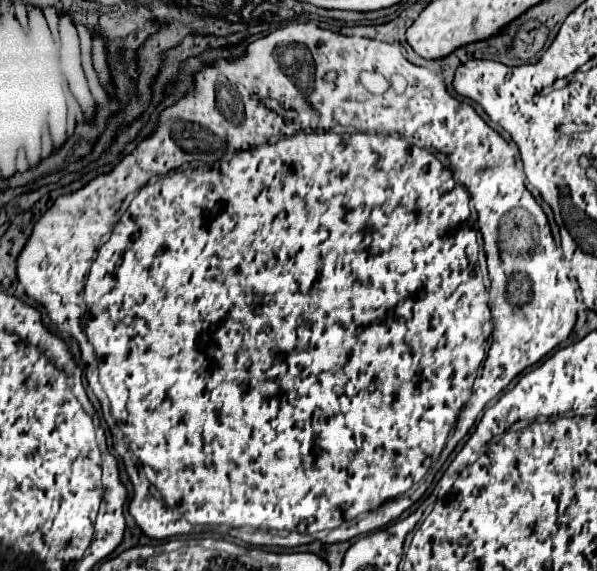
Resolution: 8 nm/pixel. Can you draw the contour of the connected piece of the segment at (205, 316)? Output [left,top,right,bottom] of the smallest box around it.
[17,22,577,548]

